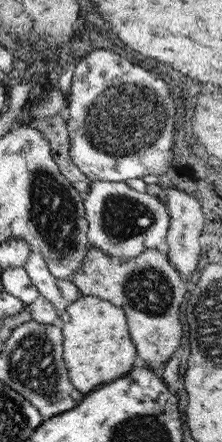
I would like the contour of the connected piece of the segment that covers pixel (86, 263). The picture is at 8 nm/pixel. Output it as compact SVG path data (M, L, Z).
M87 244L83 259L70 280L80 295L104 299L123 310L136 357L149 369L155 369L159 363L164 364L178 349L181 323L177 317L187 288L162 248L144 249L135 257L123 259Z

